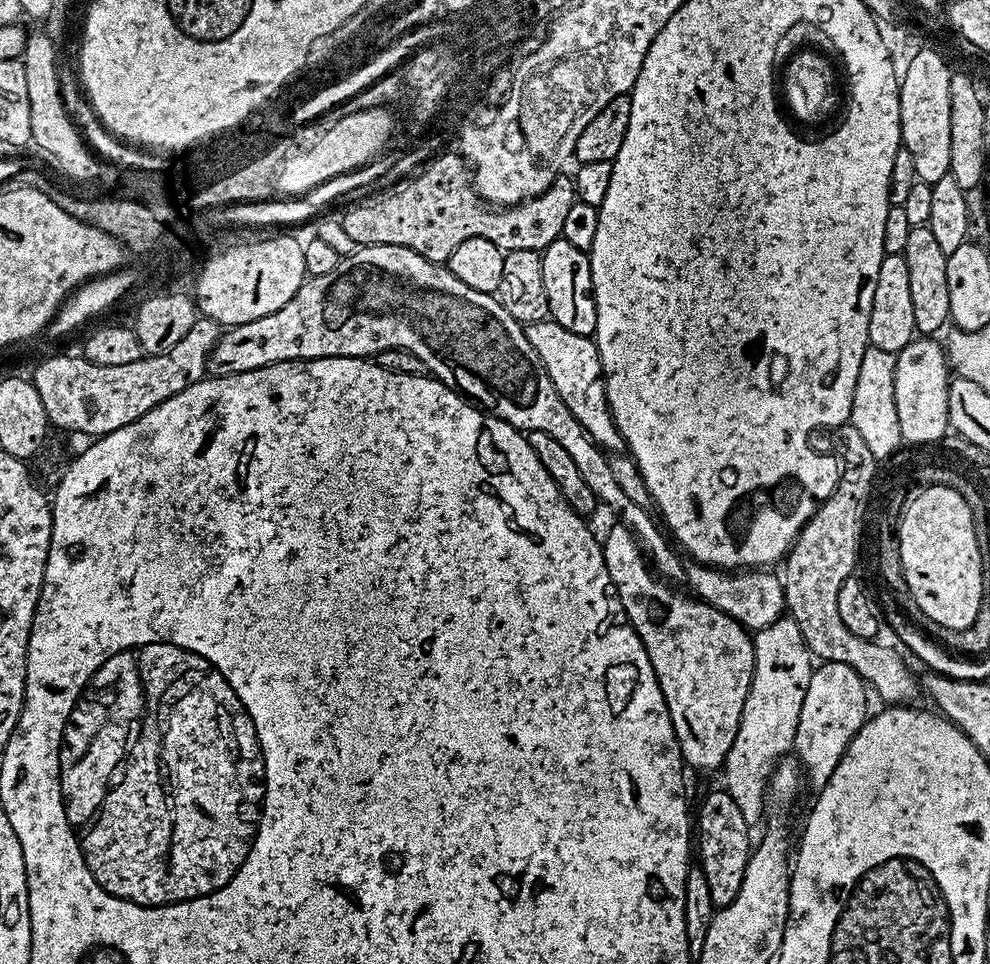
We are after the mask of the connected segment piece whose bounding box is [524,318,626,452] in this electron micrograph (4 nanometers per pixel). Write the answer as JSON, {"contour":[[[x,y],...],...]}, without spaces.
{"contour":[[[551,318],[527,325],[524,333],[526,338],[530,338],[530,346],[534,346],[546,374],[550,374],[554,390],[558,390],[562,402],[566,402],[574,418],[578,418],[580,425],[588,431],[588,437],[608,452],[624,452],[626,445],[612,420],[612,411],[606,398],[595,339],[592,336],[570,334],[570,330],[558,326],[558,322]]]}

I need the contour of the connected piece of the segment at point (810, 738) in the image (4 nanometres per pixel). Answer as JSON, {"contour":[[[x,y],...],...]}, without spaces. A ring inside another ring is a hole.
{"contour":[[[824,662],[813,671],[806,698],[802,698],[802,714],[798,714],[798,730],[792,743],[798,763],[806,773],[807,787],[809,784],[812,790],[819,790],[826,786],[854,734],[858,734],[870,715],[868,696],[864,679],[842,662]]]}

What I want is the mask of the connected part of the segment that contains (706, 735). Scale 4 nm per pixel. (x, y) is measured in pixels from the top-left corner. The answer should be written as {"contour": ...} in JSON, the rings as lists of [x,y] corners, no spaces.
{"contour":[[[622,523],[613,524],[613,528],[602,536],[606,570],[610,574],[610,582],[616,587],[616,597],[622,602],[629,624],[638,634],[638,638],[642,638],[642,646],[646,646],[646,654],[654,666],[654,674],[668,704],[668,713],[672,719],[674,734],[680,743],[684,763],[689,769],[719,769],[726,754],[730,754],[730,746],[734,746],[734,734],[738,734],[742,706],[750,690],[754,674],[753,637],[749,629],[722,610],[661,580],[652,571],[635,534]]]}

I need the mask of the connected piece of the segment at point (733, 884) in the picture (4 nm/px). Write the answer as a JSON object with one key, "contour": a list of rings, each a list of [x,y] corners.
{"contour":[[[726,790],[712,792],[700,804],[700,817],[694,820],[694,840],[700,843],[700,860],[698,867],[706,874],[706,882],[710,885],[710,898],[719,910],[730,906],[734,898],[738,898],[738,890],[742,890],[742,878],[746,874],[748,858],[752,855],[754,840],[748,837],[750,825],[742,818],[742,810],[738,810],[738,802],[730,798]]]}

